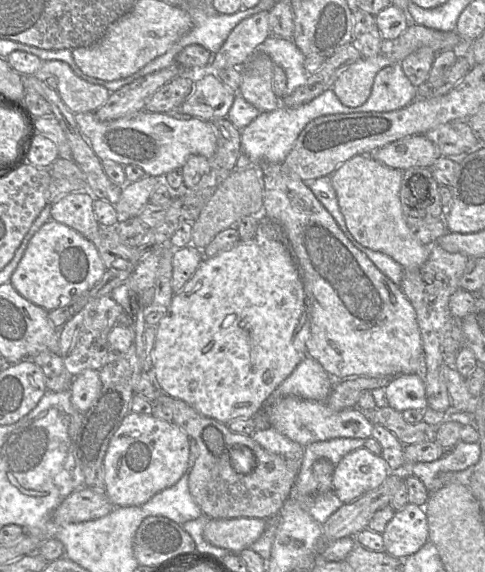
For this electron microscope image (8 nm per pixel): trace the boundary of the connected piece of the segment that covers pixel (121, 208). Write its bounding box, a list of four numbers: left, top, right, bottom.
[115,176,163,222]

